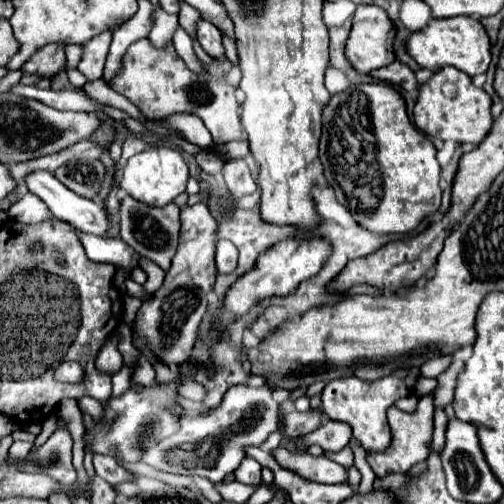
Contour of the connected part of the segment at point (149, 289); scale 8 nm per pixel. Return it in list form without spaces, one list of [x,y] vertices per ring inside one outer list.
[[[139,257],[139,267],[147,273],[147,281],[145,281],[143,289],[145,289],[145,293],[151,297],[151,295],[161,287],[165,273],[161,271],[161,267],[157,267],[157,265],[155,265],[151,259],[147,259],[147,257]]]

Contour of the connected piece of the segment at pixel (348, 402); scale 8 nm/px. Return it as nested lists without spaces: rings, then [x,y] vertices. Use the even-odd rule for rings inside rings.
[[[419,369],[395,371],[389,379],[379,379],[377,383],[361,383],[357,377],[337,379],[327,383],[321,393],[321,409],[333,421],[343,421],[353,429],[353,437],[363,445],[365,451],[385,451],[391,441],[391,431],[387,425],[387,409],[401,397],[413,393]]]

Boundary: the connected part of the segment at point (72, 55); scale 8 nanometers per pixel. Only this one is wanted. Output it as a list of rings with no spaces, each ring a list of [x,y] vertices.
[[[66,45],[65,52],[66,67],[77,68],[77,65],[81,60],[81,55],[83,55],[83,48],[80,45]]]

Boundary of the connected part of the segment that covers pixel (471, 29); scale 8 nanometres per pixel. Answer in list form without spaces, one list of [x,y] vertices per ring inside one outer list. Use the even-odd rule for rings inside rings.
[[[449,17],[449,19],[431,19],[421,31],[415,31],[405,41],[407,53],[415,59],[417,65],[423,69],[437,71],[445,65],[457,67],[459,71],[467,73],[469,77],[477,73],[485,73],[491,61],[489,53],[489,37],[483,25],[471,17]]]

